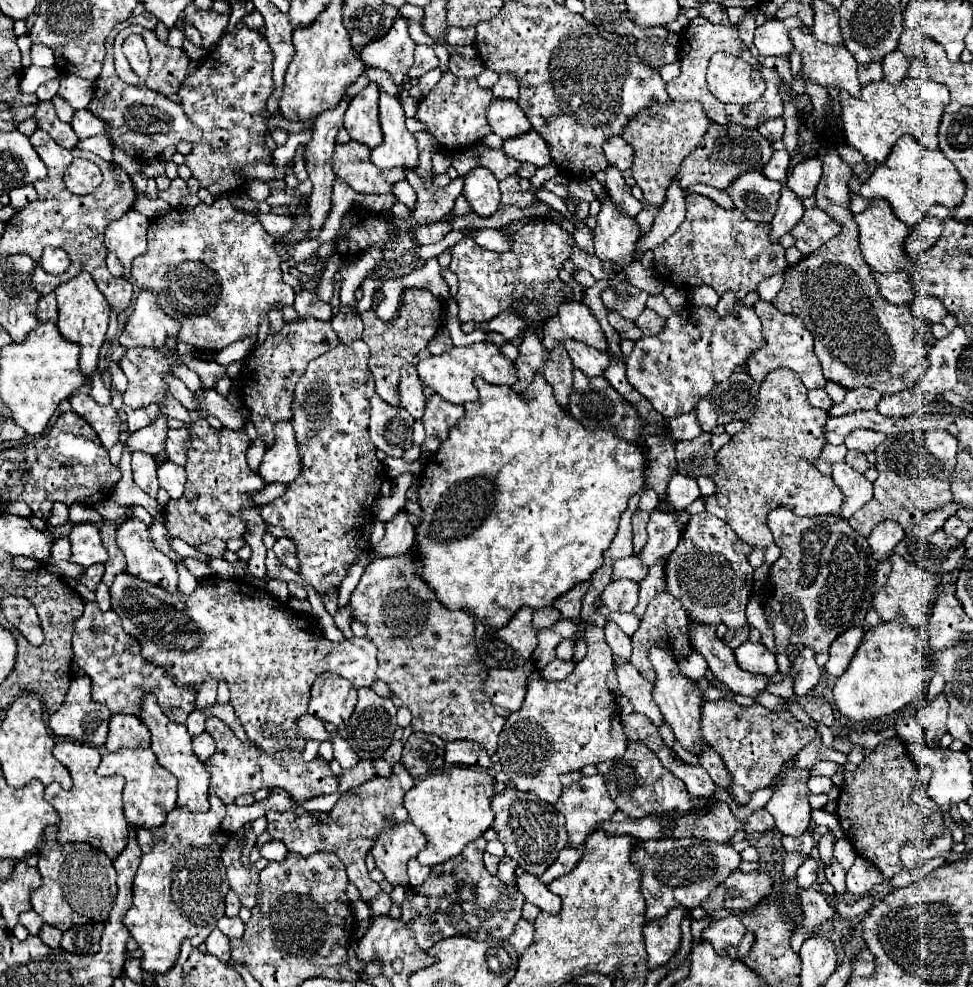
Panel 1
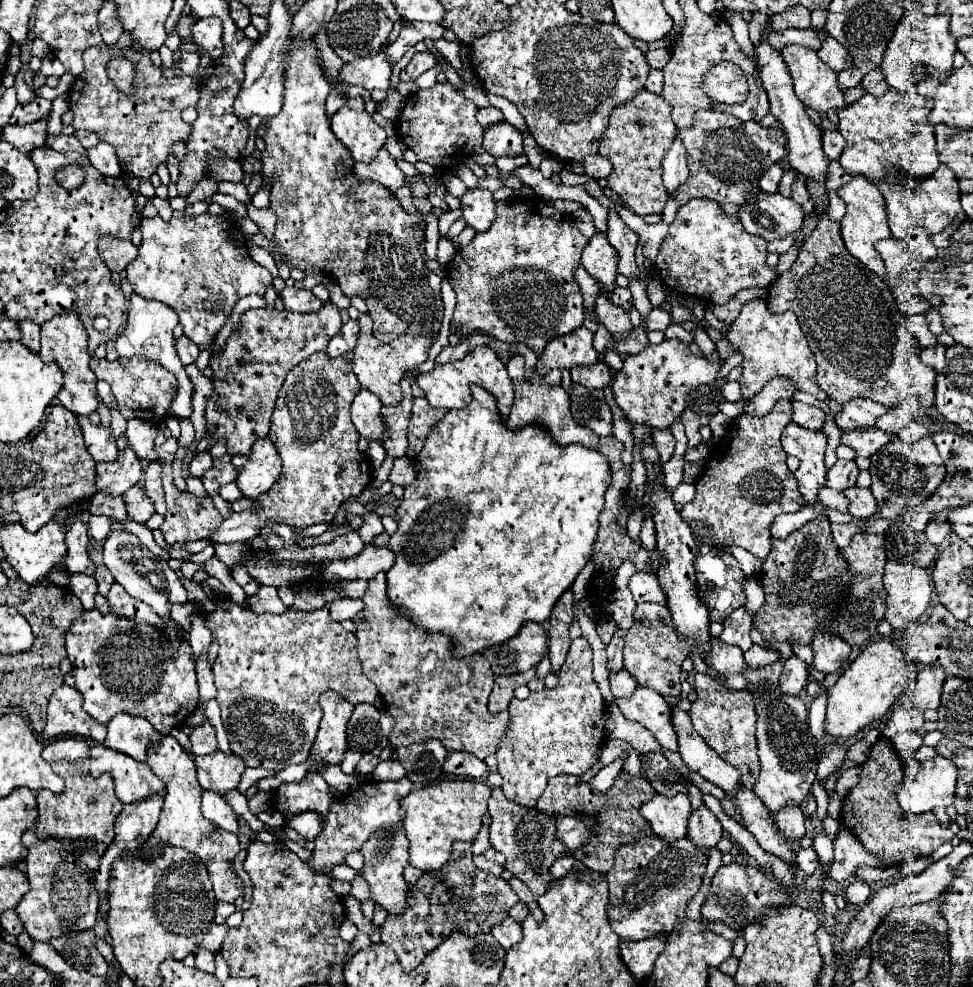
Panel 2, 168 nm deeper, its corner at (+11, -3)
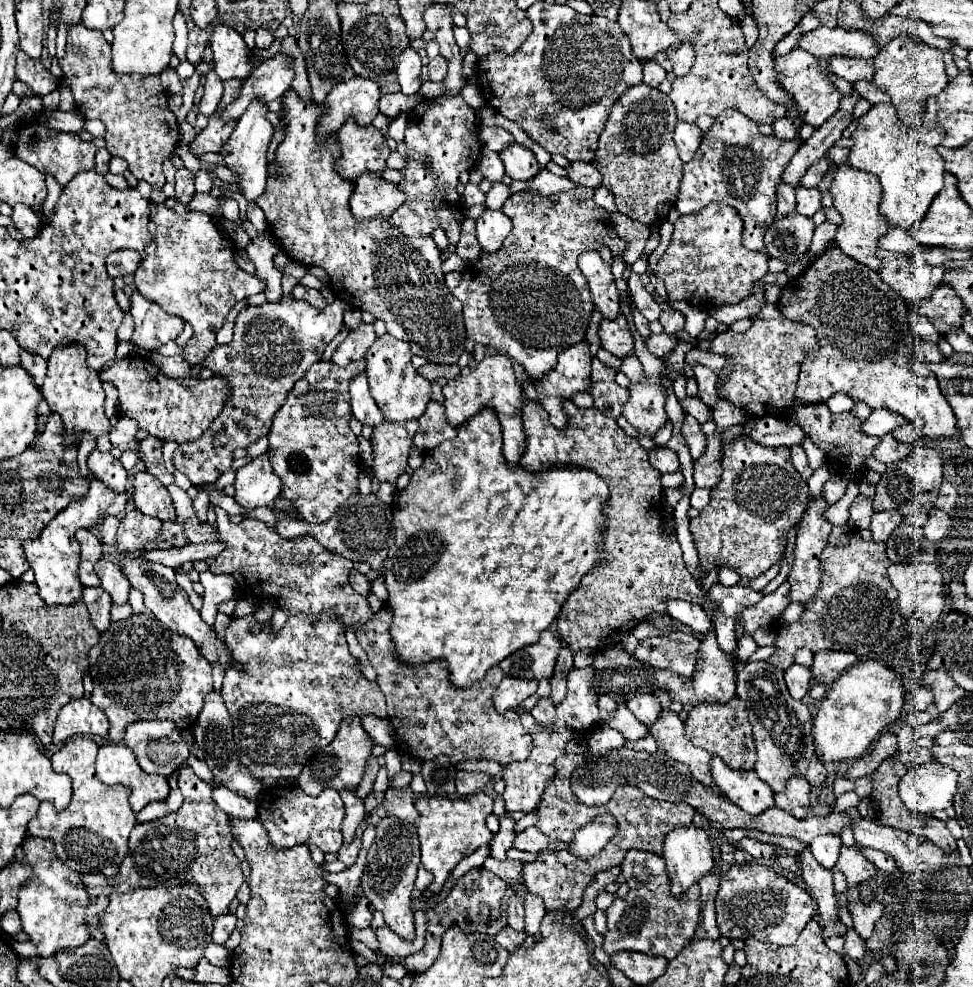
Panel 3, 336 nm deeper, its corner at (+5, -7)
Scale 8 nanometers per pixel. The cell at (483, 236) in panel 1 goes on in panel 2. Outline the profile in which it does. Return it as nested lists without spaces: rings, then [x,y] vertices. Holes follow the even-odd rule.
[[[465,226],[465,228],[463,228],[463,232],[461,232],[457,238],[453,238],[451,242],[453,242],[453,246],[455,246],[455,248],[459,248],[459,250],[461,250],[463,246],[467,246],[467,244],[473,240],[473,236],[475,236],[475,230],[473,230],[471,226]]]

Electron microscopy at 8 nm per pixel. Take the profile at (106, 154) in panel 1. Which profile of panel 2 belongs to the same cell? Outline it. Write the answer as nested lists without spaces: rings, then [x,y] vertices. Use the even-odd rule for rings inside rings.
[[[99,142],[97,146],[87,148],[87,158],[105,176],[119,176],[121,174],[121,166],[117,164],[115,150],[107,142]]]

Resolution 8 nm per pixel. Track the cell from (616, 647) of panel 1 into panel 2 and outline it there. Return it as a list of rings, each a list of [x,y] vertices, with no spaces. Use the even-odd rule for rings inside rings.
[[[625,668],[611,674],[611,692],[613,692],[613,696],[617,696],[617,698],[631,696],[635,688],[637,688],[637,682],[631,678],[631,674]]]

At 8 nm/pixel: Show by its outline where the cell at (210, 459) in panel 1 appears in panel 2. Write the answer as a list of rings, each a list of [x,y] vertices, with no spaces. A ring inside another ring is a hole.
[[[173,436],[157,448],[159,462],[163,464],[163,488],[165,488],[165,502],[167,502],[165,522],[159,526],[159,530],[163,532],[165,542],[169,546],[175,544],[175,542],[195,542],[195,540],[201,540],[201,538],[209,538],[209,534],[213,534],[213,530],[217,530],[217,526],[221,526],[221,522],[223,522],[223,516],[213,506],[211,496],[193,496],[189,492],[179,492],[177,490],[177,486],[173,482],[173,474],[171,474],[173,452],[177,452],[177,448],[179,448],[179,440],[173,438]]]

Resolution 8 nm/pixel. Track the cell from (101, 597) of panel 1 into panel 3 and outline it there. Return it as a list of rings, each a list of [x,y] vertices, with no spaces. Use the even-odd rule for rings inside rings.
[[[113,604],[113,606],[111,606],[111,618],[113,618],[113,620],[125,620],[125,618],[129,618],[131,614],[133,614],[131,604],[123,604],[123,606]]]

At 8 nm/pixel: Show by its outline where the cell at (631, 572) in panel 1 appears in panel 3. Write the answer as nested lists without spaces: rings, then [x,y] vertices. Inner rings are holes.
[[[667,600],[667,610],[669,614],[679,620],[681,624],[689,626],[693,632],[699,634],[707,634],[713,624],[709,620],[709,616],[705,614],[705,610],[701,606],[695,606],[691,602],[683,602],[683,600]]]

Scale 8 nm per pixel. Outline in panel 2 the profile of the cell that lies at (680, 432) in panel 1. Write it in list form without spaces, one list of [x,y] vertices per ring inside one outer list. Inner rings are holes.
[[[661,428],[661,430],[653,430],[653,440],[655,440],[655,448],[661,456],[661,462],[671,460],[673,450],[675,450],[675,436],[671,432],[671,428]]]

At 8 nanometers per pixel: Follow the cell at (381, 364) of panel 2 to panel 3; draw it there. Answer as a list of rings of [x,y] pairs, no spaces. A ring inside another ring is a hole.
[[[385,334],[375,340],[365,358],[367,358],[371,396],[377,402],[383,418],[389,422],[405,422],[421,418],[421,414],[425,414],[427,404],[431,402],[431,384],[425,378],[417,376],[415,368],[411,366],[413,354],[409,344]]]

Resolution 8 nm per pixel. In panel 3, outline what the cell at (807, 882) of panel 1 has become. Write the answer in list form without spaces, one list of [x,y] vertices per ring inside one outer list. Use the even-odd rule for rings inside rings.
[[[837,834],[819,836],[811,842],[811,854],[825,868],[835,866],[837,858],[839,858],[839,850],[841,850],[841,836],[837,836]]]

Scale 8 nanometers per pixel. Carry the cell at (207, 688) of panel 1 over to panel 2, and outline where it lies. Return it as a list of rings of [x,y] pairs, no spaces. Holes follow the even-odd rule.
[[[193,614],[191,616],[191,632],[189,632],[189,644],[193,648],[193,662],[197,662],[201,652],[207,650],[211,646],[211,642],[213,642],[213,638],[211,638],[211,632],[203,624],[203,616]]]

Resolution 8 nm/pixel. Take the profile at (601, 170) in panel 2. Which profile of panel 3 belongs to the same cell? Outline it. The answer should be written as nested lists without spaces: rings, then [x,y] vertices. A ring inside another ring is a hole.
[[[569,162],[567,170],[567,178],[571,182],[575,182],[577,186],[591,186],[591,188],[599,188],[601,186],[601,172],[587,162]]]

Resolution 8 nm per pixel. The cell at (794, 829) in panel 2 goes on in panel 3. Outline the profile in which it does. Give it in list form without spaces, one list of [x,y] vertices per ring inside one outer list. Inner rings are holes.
[[[801,774],[791,776],[785,784],[785,792],[775,794],[775,806],[789,812],[795,818],[807,818],[809,792],[811,792],[811,784],[807,782],[807,778],[803,778]]]

